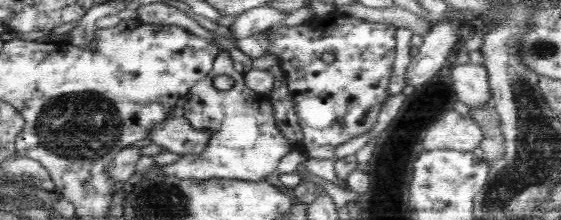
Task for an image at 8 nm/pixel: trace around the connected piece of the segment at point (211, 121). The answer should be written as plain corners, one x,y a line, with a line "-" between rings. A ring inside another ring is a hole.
220,51
218,57
213,61
212,69
208,72
208,75
197,81
185,97
187,101
183,107
184,117
196,129
212,130
212,135
210,135
206,149
200,155
190,153
190,155
184,155
178,163
162,167
161,172
166,177
177,177
180,180
246,179
246,181
258,182
258,179
272,175
277,170
280,159
290,151
288,141
276,127
272,104
268,101
268,94
256,93
253,89
246,87
243,74
233,68
233,58
230,54
-
218,75
228,75
228,77
234,79
234,85
231,89
218,90
214,87
212,81

